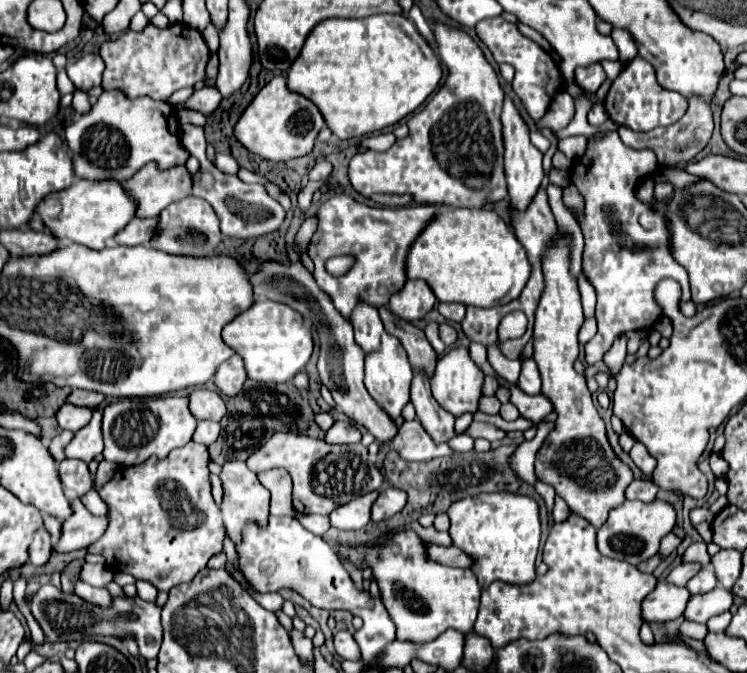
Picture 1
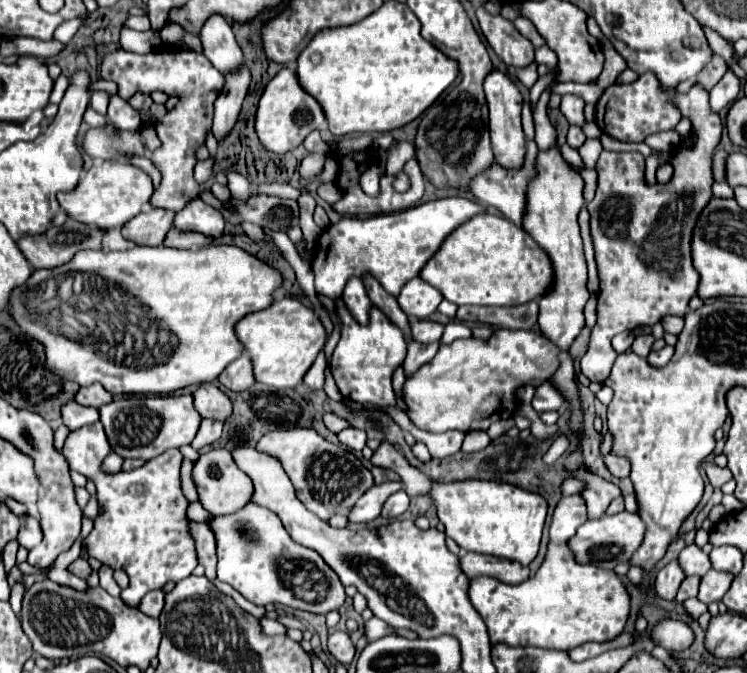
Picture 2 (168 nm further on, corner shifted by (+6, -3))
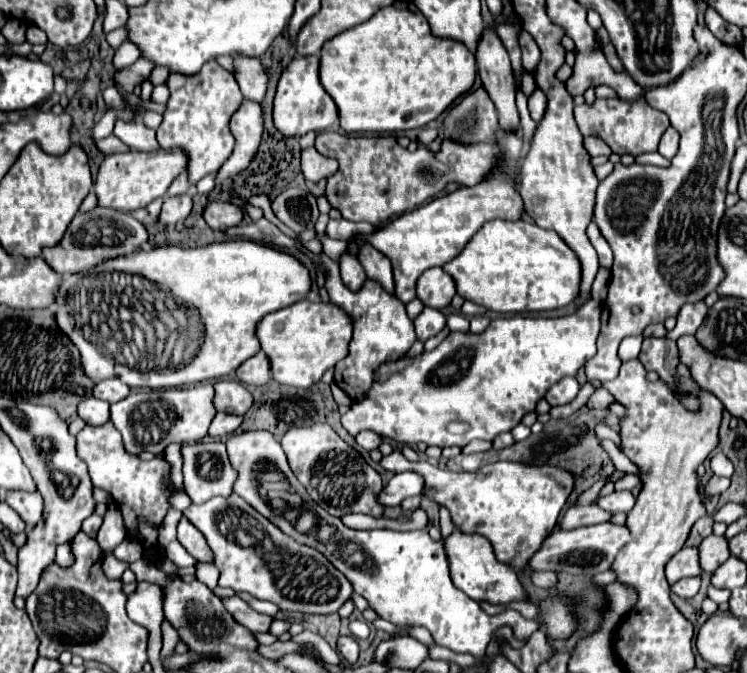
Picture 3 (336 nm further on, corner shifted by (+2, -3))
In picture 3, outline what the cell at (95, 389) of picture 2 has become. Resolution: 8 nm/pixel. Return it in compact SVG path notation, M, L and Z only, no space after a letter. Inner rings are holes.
M108 378L108 380L102 380L96 384L94 388L94 396L100 398L100 400L106 400L106 402L118 402L118 400L124 400L126 396L130 394L130 388L128 384L124 384L120 378Z

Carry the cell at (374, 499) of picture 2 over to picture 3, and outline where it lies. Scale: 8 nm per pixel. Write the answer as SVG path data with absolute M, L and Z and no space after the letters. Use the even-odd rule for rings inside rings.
M400 472L396 474L388 486L378 496L384 506L398 506L404 498L418 496L424 490L424 478L416 472Z

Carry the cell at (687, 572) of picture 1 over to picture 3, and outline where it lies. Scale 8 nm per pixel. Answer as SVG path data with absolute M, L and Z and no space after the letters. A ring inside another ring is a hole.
M708 536L702 540L700 548L700 562L704 572L714 572L720 564L730 558L730 548L726 536Z

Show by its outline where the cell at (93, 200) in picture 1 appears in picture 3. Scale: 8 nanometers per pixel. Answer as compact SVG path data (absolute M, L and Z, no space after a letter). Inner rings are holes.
M156 150L156 152L126 152L110 154L104 158L94 192L100 206L132 212L136 208L146 208L152 200L162 198L172 184L172 180L182 174L188 166L188 156L184 150Z

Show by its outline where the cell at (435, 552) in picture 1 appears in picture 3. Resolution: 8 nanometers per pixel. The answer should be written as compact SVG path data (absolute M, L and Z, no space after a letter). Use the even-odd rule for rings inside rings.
M538 572L538 574L532 574L532 582L534 582L538 588L552 590L552 588L556 588L556 584L558 584L558 576L556 576L554 572Z

